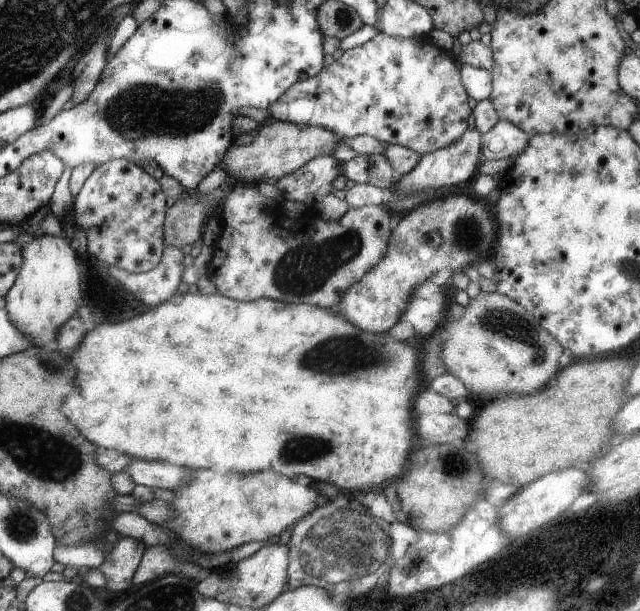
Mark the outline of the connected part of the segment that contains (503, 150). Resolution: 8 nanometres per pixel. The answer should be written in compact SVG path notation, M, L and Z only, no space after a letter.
M499 119L491 130L482 134L481 161L517 156L526 149L531 137L512 122Z

